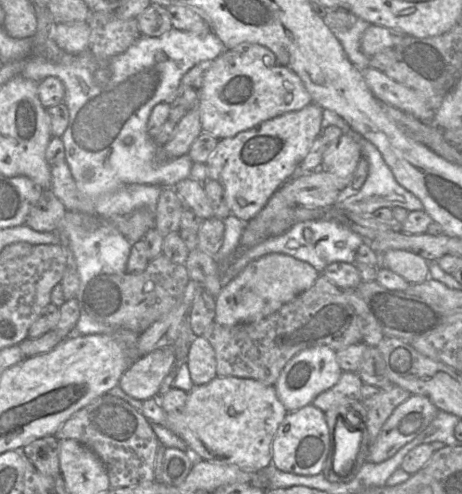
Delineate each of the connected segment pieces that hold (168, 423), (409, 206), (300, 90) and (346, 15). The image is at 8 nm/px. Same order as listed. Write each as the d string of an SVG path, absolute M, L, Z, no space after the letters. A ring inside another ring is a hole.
M217 376L207 384L194 385L181 412L167 413L157 397L144 400L141 412L150 423L160 424L182 438L202 459L233 464L248 472L261 472L272 464L272 443L279 425L288 414L274 385L234 376Z
M323 109L322 129L328 126L338 126L344 133L349 133L359 142L362 156L367 159L369 164L369 172L366 181L358 192L346 193L336 203L338 207L349 210L360 215L371 216L376 210L380 208L394 208L401 207L407 211L422 211L424 210L423 203L413 193L402 187L395 179L391 169L383 159L382 154L369 140L365 139L359 133L353 131L348 123L336 112L332 110Z
M247 42L208 62L198 90L202 130L218 140L234 137L266 120L301 110L311 103L310 93L294 71L279 64L276 55L267 47Z
M330 9L323 20L341 43L350 62L360 71L368 68L370 57L362 52L360 41L371 23L345 9Z

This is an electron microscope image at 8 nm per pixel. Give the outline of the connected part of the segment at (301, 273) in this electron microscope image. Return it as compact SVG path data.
M271 253L250 262L216 297L215 322L233 326L259 321L311 288L320 273L309 263L290 255Z

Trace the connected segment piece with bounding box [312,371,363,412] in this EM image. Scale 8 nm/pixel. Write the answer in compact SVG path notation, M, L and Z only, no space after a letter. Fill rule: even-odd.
M343 371L339 381L330 389L320 393L312 404L326 412L342 400L359 400L363 382L356 372Z

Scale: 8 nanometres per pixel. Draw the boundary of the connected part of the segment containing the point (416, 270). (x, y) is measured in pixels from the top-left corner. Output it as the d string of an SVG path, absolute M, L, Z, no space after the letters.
M388 250L383 253L384 267L403 277L410 284L429 278L428 261L406 250Z

